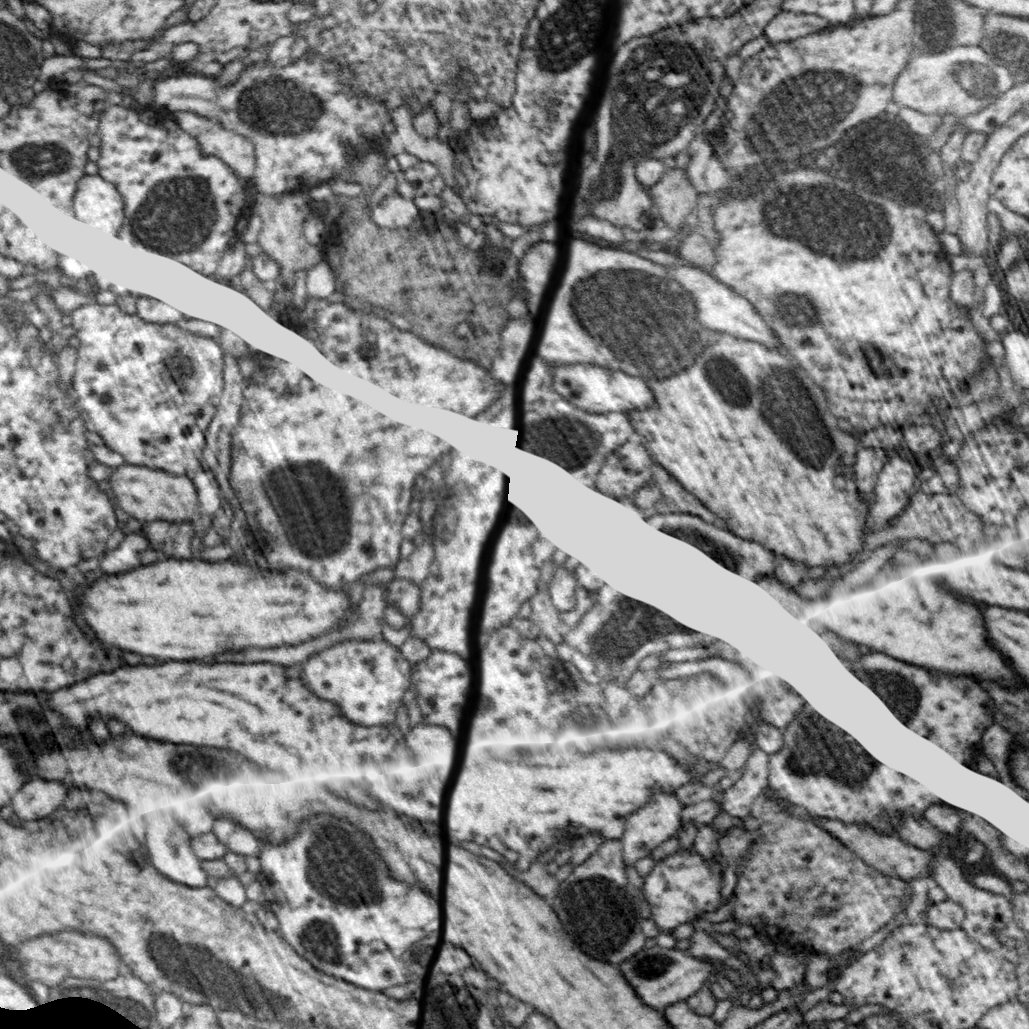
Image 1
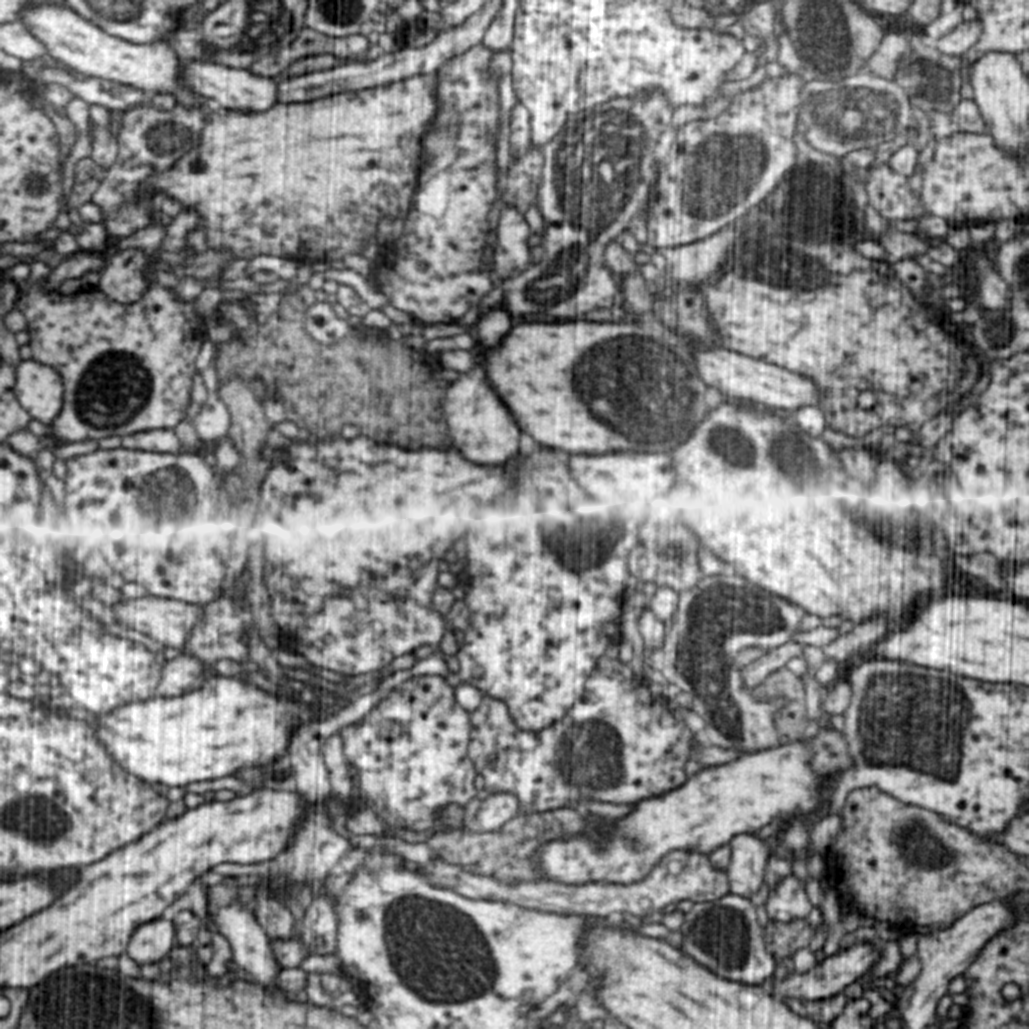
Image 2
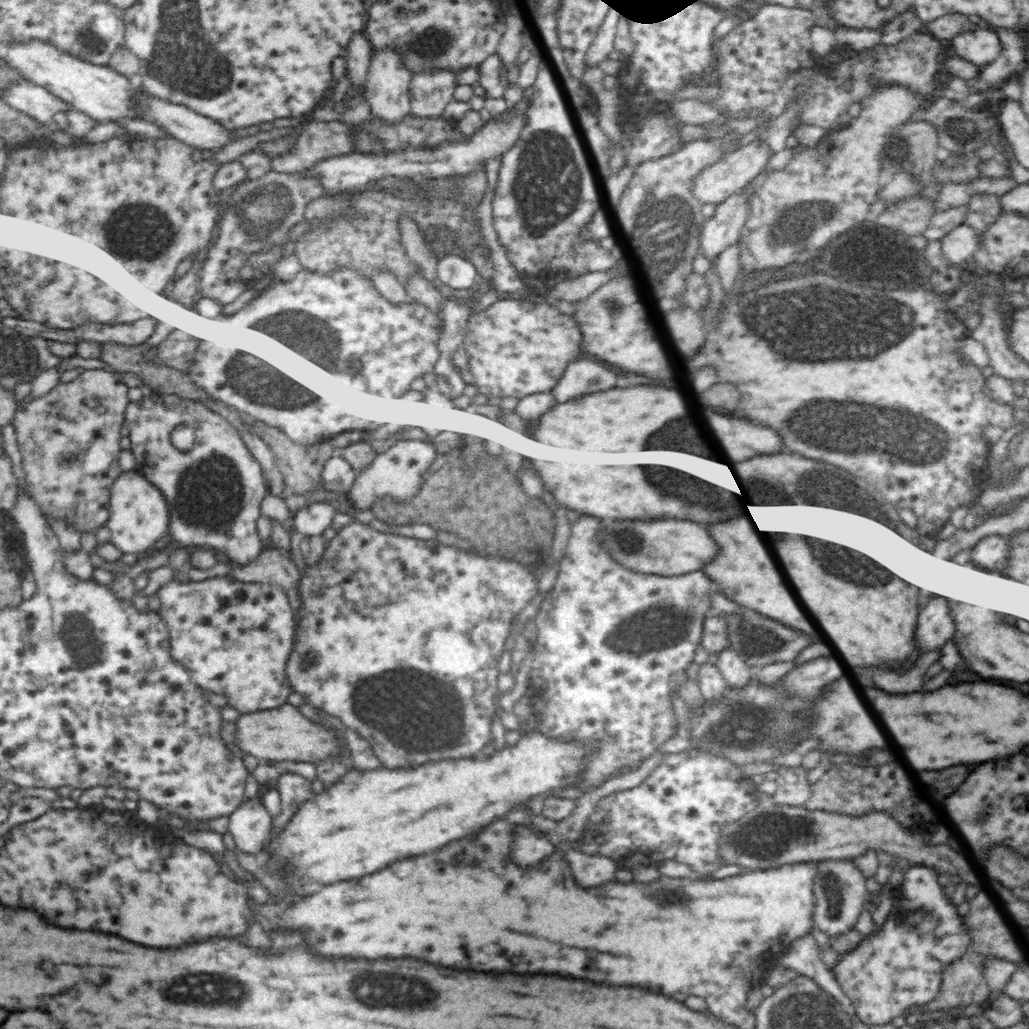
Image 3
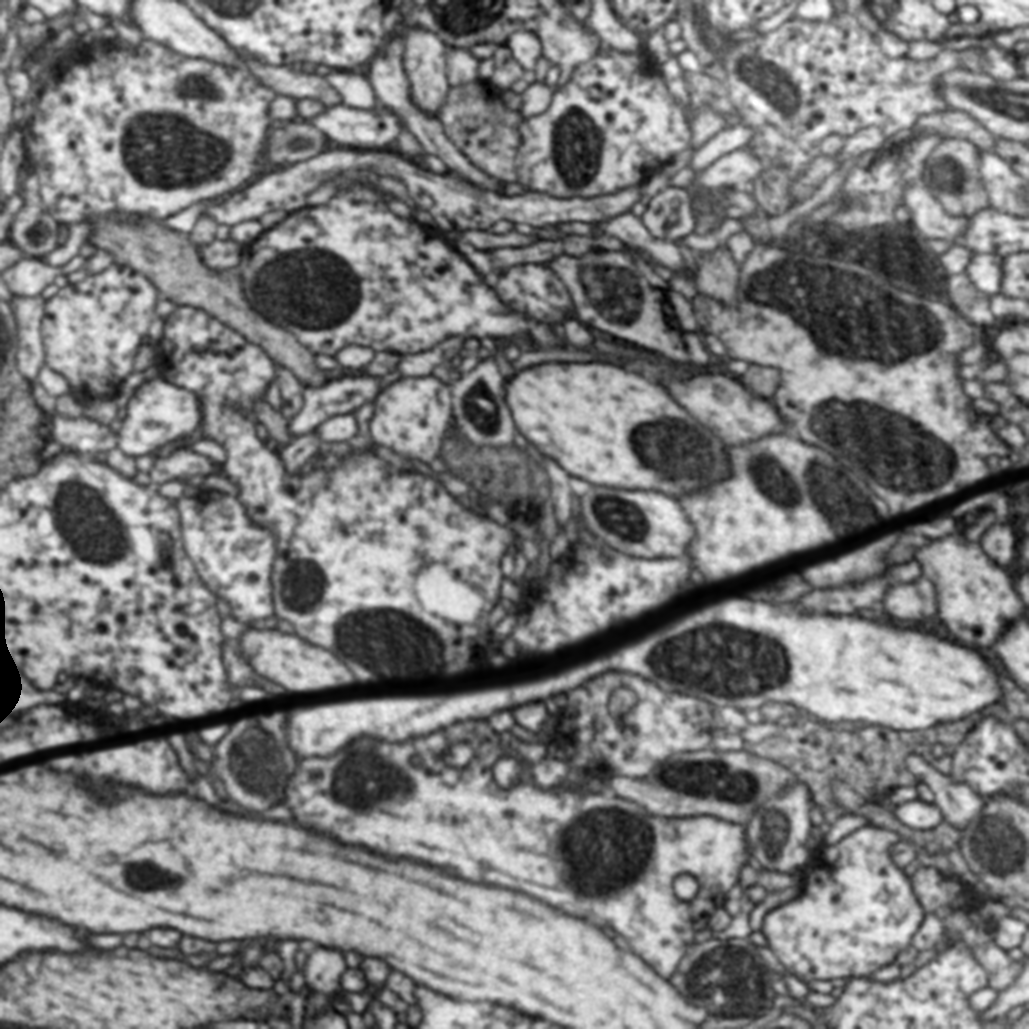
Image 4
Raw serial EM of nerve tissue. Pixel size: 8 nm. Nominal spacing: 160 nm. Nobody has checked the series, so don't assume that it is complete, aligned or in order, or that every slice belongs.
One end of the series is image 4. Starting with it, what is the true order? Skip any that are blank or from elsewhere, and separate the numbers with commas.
4, 3, 1, 2

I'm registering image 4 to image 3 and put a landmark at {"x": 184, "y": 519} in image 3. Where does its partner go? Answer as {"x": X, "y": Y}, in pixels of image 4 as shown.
{"x": 198, "y": 430}

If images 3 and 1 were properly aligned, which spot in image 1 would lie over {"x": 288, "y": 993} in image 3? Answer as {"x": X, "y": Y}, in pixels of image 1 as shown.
{"x": 107, "y": 745}

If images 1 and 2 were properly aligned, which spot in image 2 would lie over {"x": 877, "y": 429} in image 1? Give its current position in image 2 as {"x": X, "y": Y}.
{"x": 867, "y": 438}

